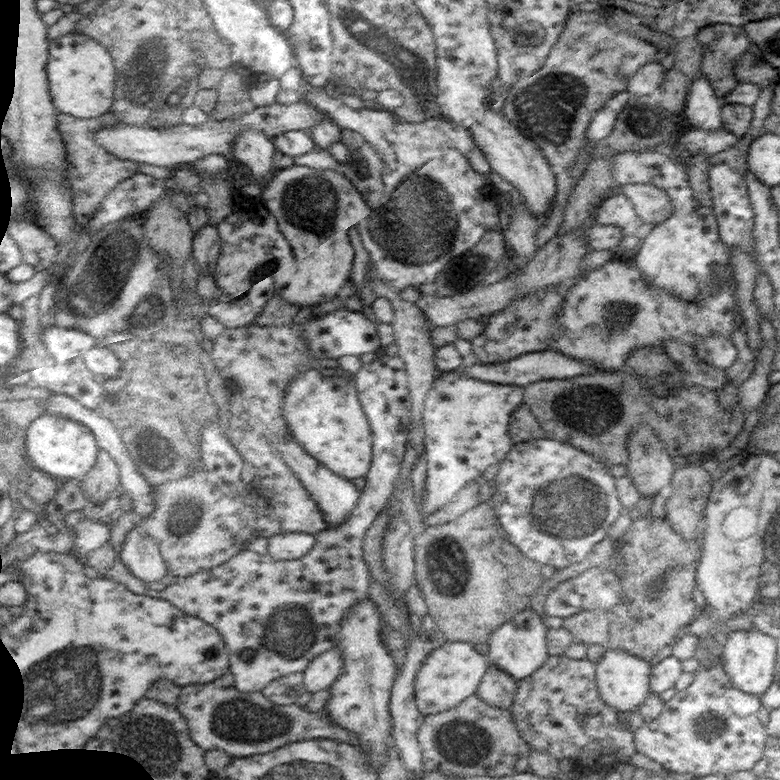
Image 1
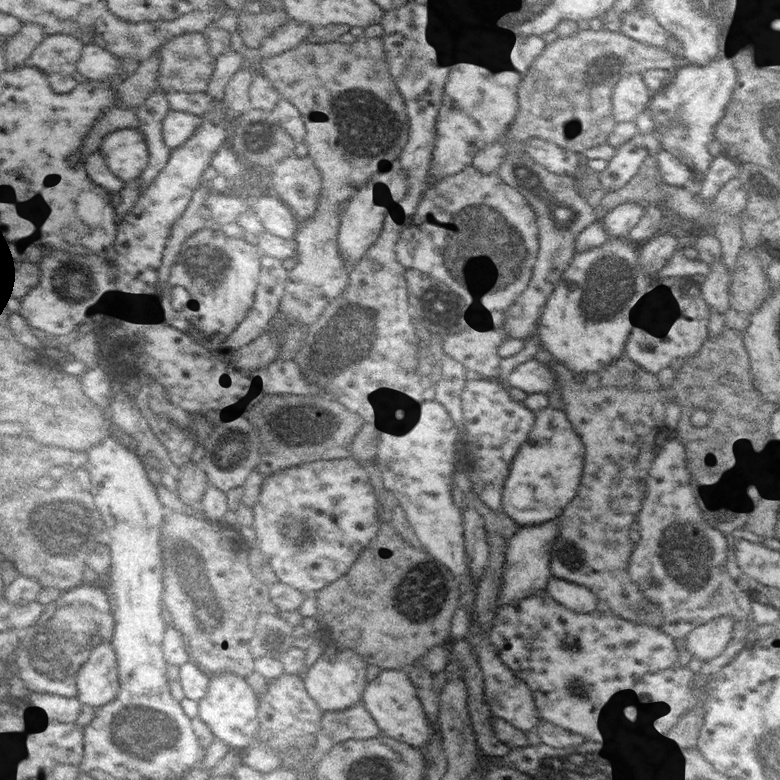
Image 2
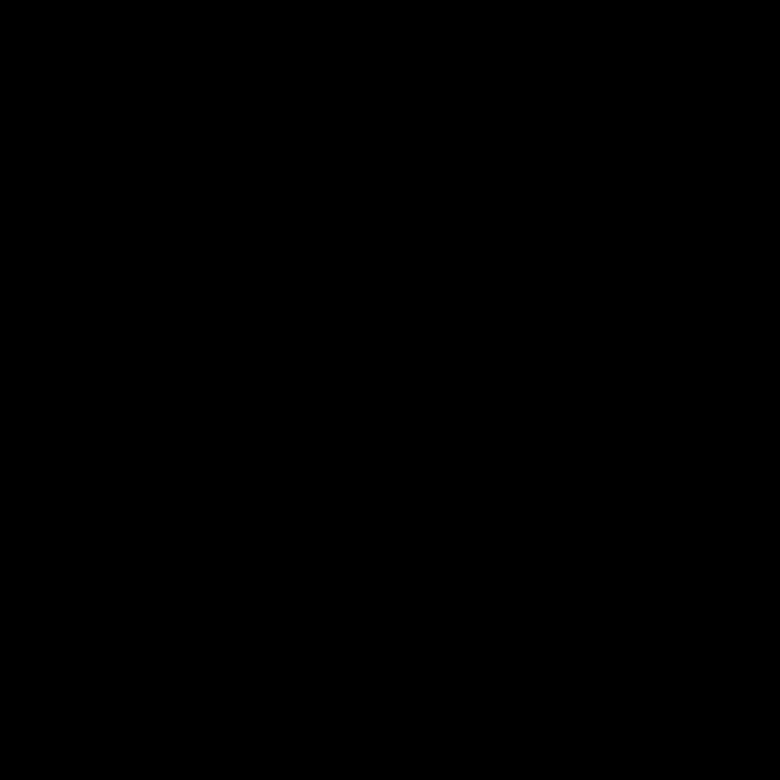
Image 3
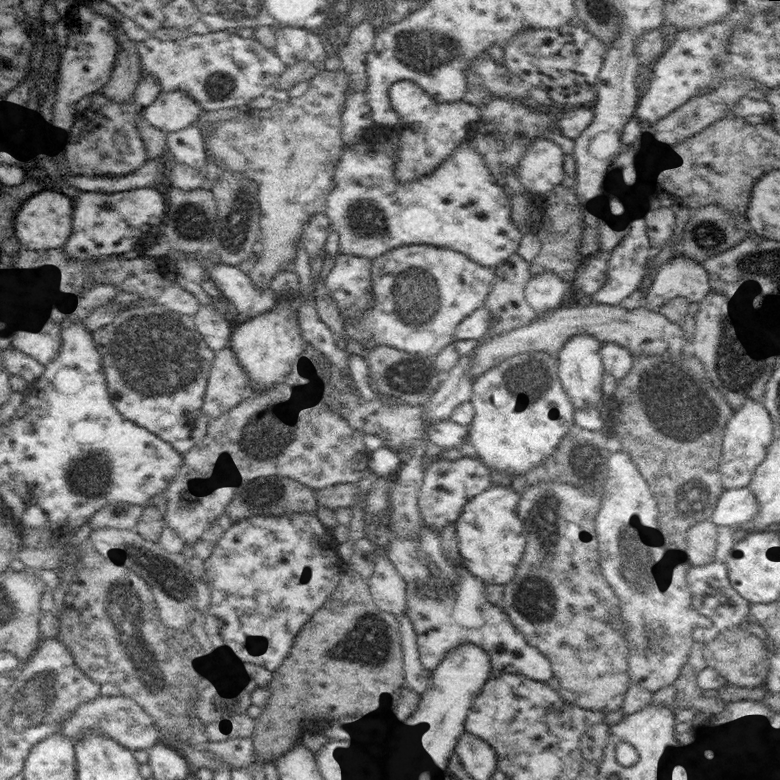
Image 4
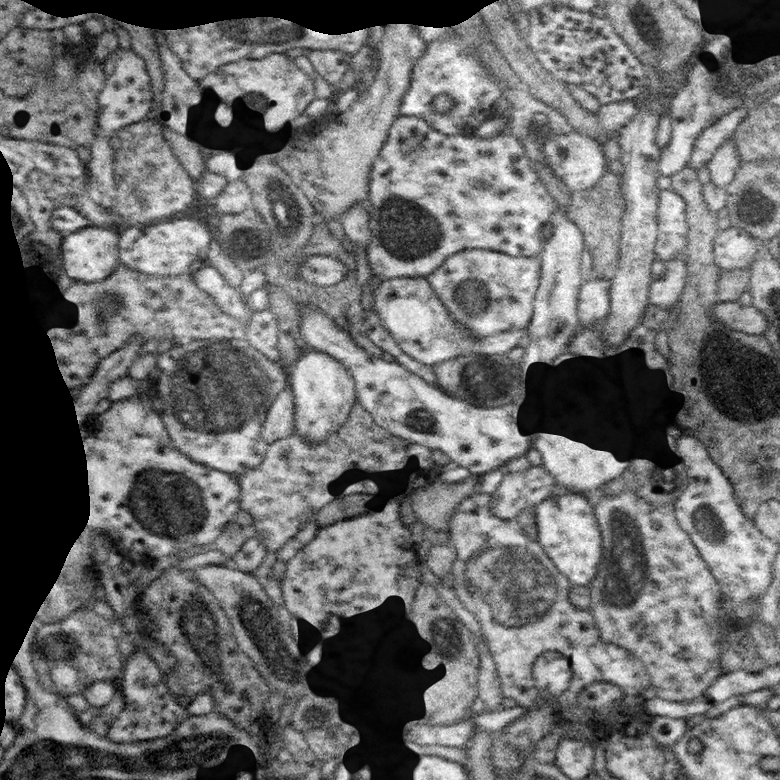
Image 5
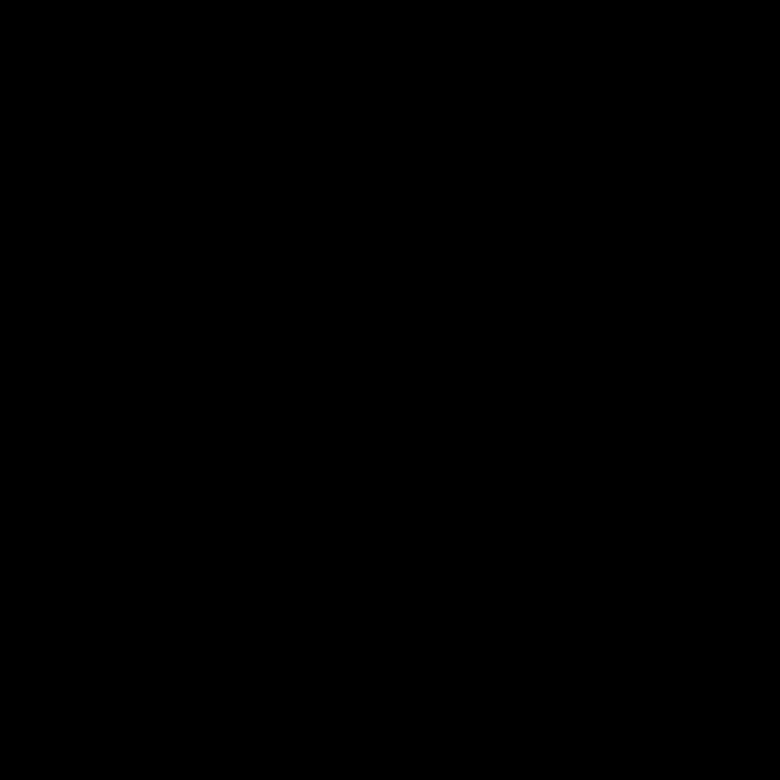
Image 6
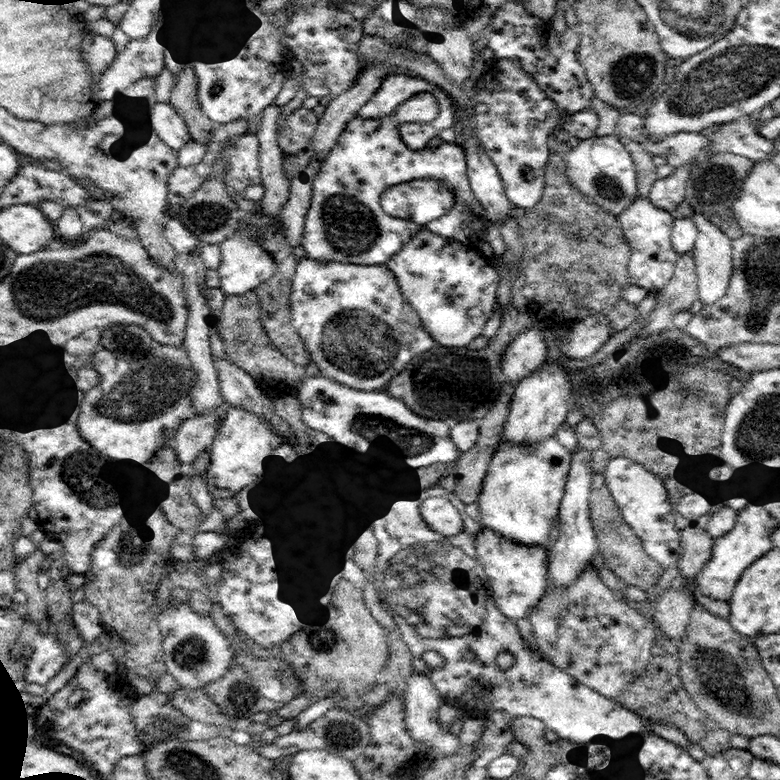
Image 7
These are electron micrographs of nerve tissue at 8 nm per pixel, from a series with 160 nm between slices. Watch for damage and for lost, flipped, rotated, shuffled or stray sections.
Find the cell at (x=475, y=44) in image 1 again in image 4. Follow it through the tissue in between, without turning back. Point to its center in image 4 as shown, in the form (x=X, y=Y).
(x=430, y=131)

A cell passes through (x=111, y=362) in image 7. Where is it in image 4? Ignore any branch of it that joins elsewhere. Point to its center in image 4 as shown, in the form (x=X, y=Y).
(x=157, y=369)

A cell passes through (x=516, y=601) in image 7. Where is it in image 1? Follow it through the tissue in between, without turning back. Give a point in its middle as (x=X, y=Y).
(x=322, y=414)

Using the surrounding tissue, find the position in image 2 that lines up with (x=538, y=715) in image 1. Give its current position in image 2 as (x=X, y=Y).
(x=308, y=735)

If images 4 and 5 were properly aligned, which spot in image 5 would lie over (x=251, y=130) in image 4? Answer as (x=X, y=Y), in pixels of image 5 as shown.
(x=292, y=150)

